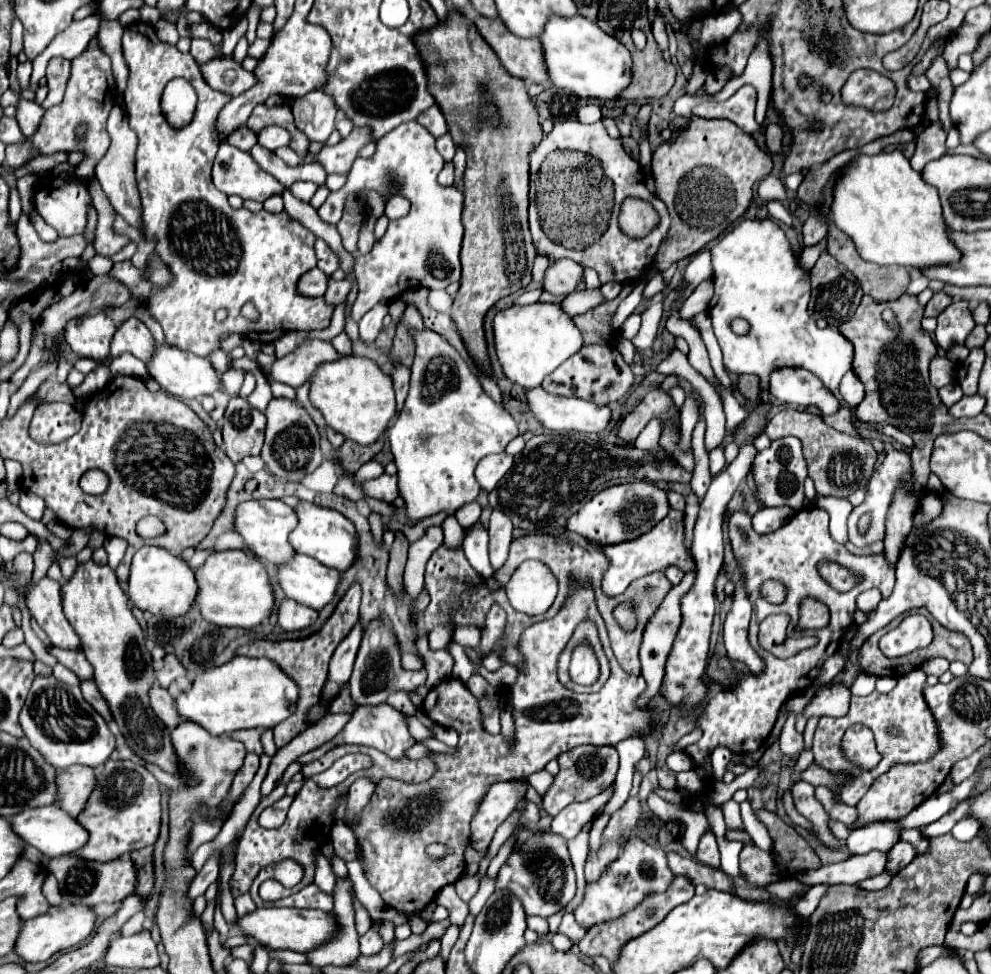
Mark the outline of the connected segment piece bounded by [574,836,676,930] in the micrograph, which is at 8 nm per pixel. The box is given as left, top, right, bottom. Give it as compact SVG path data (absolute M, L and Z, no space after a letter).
M630 836L622 856L602 874L600 882L586 884L584 902L574 912L576 922L580 922L580 926L588 930L588 928L592 928L592 926L596 926L600 922L620 918L626 912L634 910L644 898L652 896L652 894L666 892L668 886L674 882L674 878L676 876L668 868L666 852L662 848L652 848L652 846L648 846L644 842L644 838Z

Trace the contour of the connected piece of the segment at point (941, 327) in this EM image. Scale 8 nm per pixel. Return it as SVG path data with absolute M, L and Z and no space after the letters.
M966 300L950 304L940 316L938 316L938 328L936 328L936 344L944 350L950 350L956 344L964 344L970 332L974 330L974 318L972 308Z

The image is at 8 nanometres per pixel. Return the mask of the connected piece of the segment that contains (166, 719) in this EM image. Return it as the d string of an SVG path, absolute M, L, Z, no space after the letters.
M158 684L152 686L150 690L150 702L152 702L152 708L156 712L156 716L170 728L178 726L180 724L180 714L176 710L176 700L172 698L172 694L164 688L160 688Z

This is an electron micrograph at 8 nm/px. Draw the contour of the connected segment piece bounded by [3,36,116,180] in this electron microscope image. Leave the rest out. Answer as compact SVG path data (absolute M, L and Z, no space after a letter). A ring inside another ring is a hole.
M98 36L92 38L88 44L88 50L84 50L80 56L72 60L72 76L68 80L68 88L64 94L64 100L50 110L46 110L46 116L42 120L40 130L34 136L28 137L26 144L7 145L4 165L10 168L20 168L20 162L26 162L28 158L34 158L38 154L56 154L56 152L82 152L84 160L76 166L78 178L92 178L94 168L100 162L100 158L106 154L110 146L110 136L106 132L106 118L114 104L114 76L110 68L110 58L102 52L98 44ZM80 122L88 122L88 136L86 140L78 140L74 134L74 128Z

